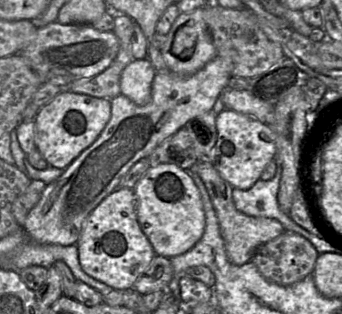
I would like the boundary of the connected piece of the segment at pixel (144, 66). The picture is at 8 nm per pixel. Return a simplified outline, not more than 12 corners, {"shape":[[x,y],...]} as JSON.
{"shape":[[132,60],[121,73],[121,95],[138,106],[151,101],[156,70]]}

